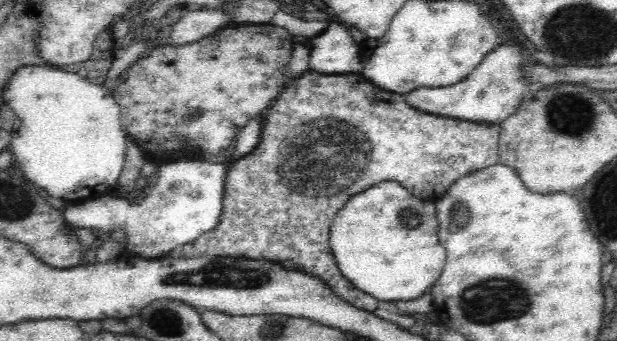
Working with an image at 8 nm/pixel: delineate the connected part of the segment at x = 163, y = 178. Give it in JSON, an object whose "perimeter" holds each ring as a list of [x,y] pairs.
{"perimeter":[[[178,161],[162,164],[159,166],[158,181],[153,185],[154,189],[142,203],[120,201],[104,195],[96,199],[66,202],[61,215],[64,223],[71,228],[98,227],[104,233],[112,233],[122,227],[128,235],[128,251],[138,253],[144,259],[156,259],[217,227],[218,217],[222,214],[224,181],[228,167],[229,161]]]}

